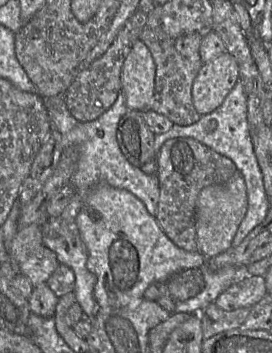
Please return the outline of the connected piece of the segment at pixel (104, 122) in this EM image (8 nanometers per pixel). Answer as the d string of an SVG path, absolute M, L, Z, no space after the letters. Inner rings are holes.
M120 91L115 103L96 120L77 122L67 133L59 134L61 150L63 152L75 149L78 153L76 170L70 184L81 199L85 199L89 191L99 183L106 183L135 195L144 203L149 214L155 217L160 197L158 175L157 173L147 174L131 164L123 154L117 140L118 124L128 110L126 97Z

